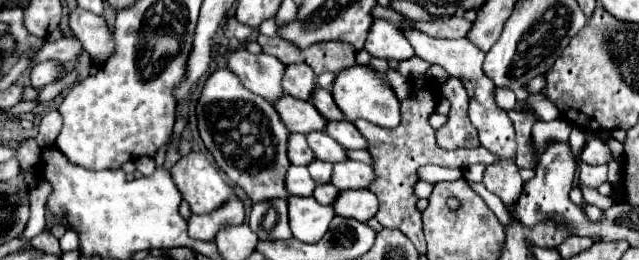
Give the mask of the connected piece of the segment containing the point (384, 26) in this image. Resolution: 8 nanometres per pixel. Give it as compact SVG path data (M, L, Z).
M377 18L373 22L373 28L369 30L365 50L371 56L381 58L385 62L389 62L389 60L401 62L401 60L409 60L409 58L415 56L413 46L403 36L403 32L397 26L393 26L391 22L381 20L381 18Z

